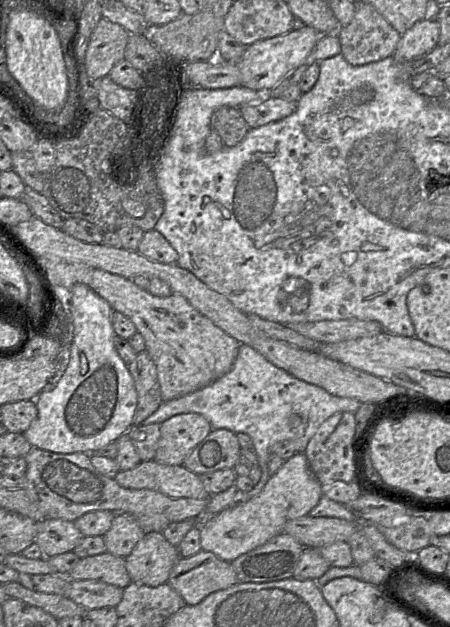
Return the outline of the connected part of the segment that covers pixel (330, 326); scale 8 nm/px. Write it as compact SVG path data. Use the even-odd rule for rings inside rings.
M359 319L290 322L284 325L303 336L326 343L373 336L384 331L377 321Z

